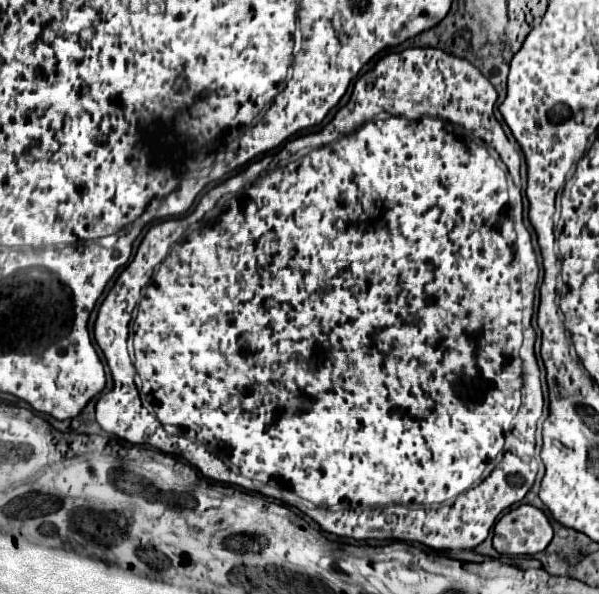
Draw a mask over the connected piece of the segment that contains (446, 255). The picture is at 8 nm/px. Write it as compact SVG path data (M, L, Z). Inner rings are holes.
M408 48L404 52L392 52L386 54L384 58L378 60L378 64L366 72L352 90L352 98L348 100L348 104L344 108L340 108L334 116L334 120L330 124L326 124L322 128L322 132L316 134L308 134L302 138L296 138L292 142L286 144L284 150L280 150L280 154L276 156L266 156L264 160L250 164L244 172L240 172L238 176L228 178L226 182L218 184L216 188L212 188L205 193L199 200L194 211L185 217L169 219L156 226L152 226L144 240L138 246L138 252L134 256L134 260L128 264L128 268L118 276L116 284L112 286L112 290L108 292L108 296L104 298L104 304L98 310L98 318L94 324L94 338L98 342L98 346L104 352L104 358L108 362L108 368L112 372L114 378L114 388L110 394L100 396L98 404L96 404L96 422L100 424L100 428L104 432L108 432L115 437L122 439L122 441L130 442L130 444L148 444L154 446L166 454L178 454L182 458L186 458L192 466L194 466L200 474L208 480L233 485L245 491L264 494L270 498L276 498L276 501L286 504L290 507L298 508L300 512L304 512L306 516L310 516L314 522L320 524L320 528L324 532L336 534L336 536L344 536L344 538L354 538L354 540L402 540L402 542L420 542L424 546L436 548L436 550L444 550L444 548L456 548L456 550L472 550L478 544L482 544L496 520L496 516L510 508L512 504L520 502L526 492L532 488L538 472L538 462L535 458L535 432L537 423L543 414L544 399L540 381L540 369L537 364L537 358L534 352L534 343L536 340L536 333L531 325L531 318L534 314L534 297L536 284L539 278L539 266L537 257L535 255L531 235L528 231L523 219L523 204L522 204L522 185L520 176L521 156L513 144L508 142L502 126L498 124L498 120L494 118L494 104L498 100L498 94L494 90L494 86L482 76L482 72L478 72L478 68L474 68L468 60L464 58L454 58L444 54L442 50L436 48ZM160 264L154 282L150 282L154 268ZM138 308L138 316L136 320L131 320L130 314L132 310ZM129 324L133 330L133 346L134 358L133 362L129 356L127 349L127 340L129 336ZM138 374L142 381L140 394L148 394L150 396L150 404L154 408L154 414L150 414L142 404L140 404L140 396L134 384L134 377ZM502 454L500 462L492 468L492 472L482 480L482 474L488 466L488 462L494 462L496 456Z

